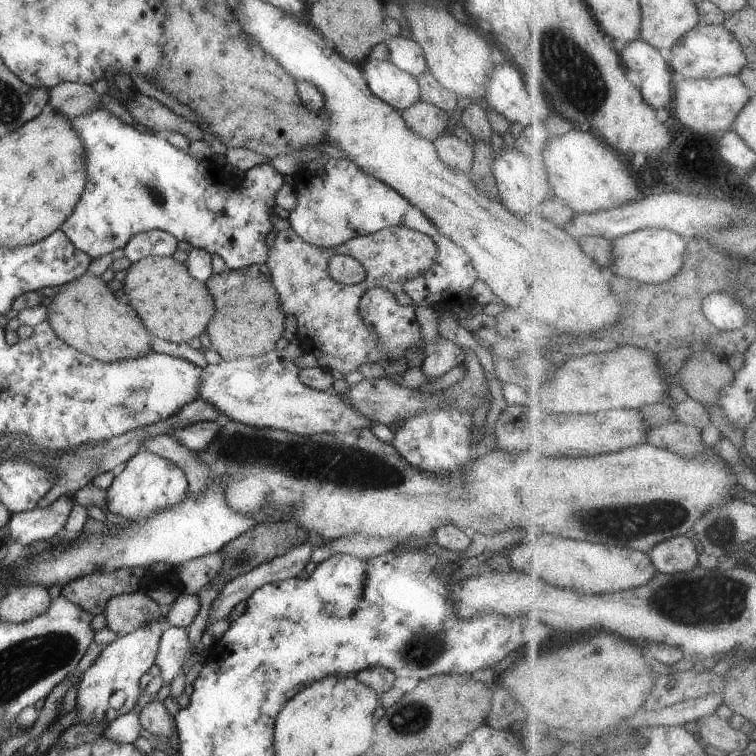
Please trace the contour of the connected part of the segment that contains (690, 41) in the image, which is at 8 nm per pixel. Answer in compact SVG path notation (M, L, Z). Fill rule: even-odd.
M700 23L688 32L677 46L669 53L671 65L677 77L683 79L707 78L716 79L730 75L740 75L750 63L746 56L745 46L733 32L724 25L710 25Z

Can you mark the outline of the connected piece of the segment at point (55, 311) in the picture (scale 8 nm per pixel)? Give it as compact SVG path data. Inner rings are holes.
M88 271L60 286L60 293L53 297L45 319L62 342L94 360L126 360L152 351L150 339L153 335L136 310L130 304L120 302L101 277L92 276Z

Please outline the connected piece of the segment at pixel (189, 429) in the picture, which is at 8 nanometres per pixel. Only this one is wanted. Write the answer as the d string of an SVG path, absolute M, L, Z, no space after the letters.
M194 422L182 428L174 428L168 435L174 436L176 442L180 442L182 446L186 446L190 450L202 452L204 448L208 448L214 442L214 436L218 436L218 432L222 430L222 422Z

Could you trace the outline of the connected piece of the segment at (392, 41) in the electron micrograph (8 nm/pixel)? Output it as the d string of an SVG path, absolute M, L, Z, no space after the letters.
M384 34L384 40L389 52L389 62L396 68L410 73L418 78L428 68L423 50L416 44L415 40L402 35L391 36Z

